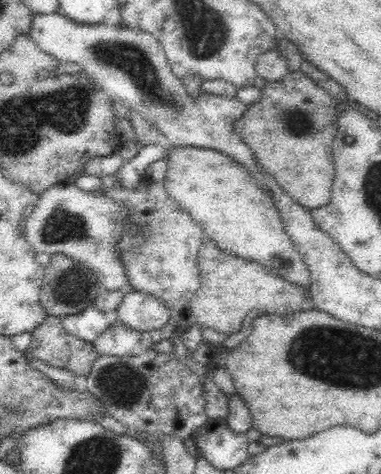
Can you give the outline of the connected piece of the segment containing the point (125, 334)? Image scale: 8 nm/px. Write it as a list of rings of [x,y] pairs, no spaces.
[[[117,321],[103,334],[100,334],[93,345],[100,355],[108,354],[119,357],[131,354],[132,348],[140,343],[140,336],[140,331],[132,330],[126,327],[126,324]]]

